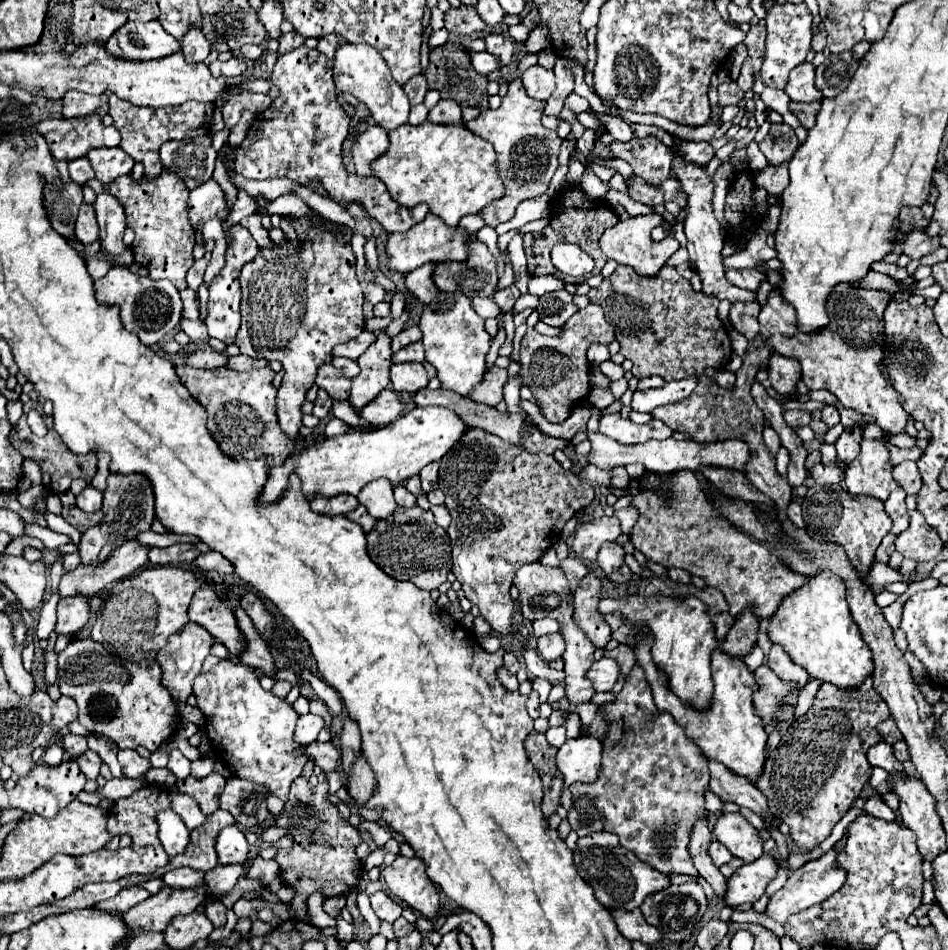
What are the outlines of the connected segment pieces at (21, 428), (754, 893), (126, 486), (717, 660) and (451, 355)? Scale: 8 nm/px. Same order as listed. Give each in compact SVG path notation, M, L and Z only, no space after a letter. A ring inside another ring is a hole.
M26 404L24 406L24 414L22 414L22 418L18 420L18 426L16 428L12 428L12 432L10 432L10 442L12 442L12 446L22 454L22 456L28 456L28 458L32 458L32 460L36 460L38 464L40 464L40 468L42 468L42 486L46 488L46 492L50 492L50 494L62 494L62 492L66 492L68 488L70 488L70 482L74 480L74 478L82 478L82 480L92 480L92 476L96 474L96 454L94 452L90 452L90 454L86 454L86 456L78 456L78 454L74 454L62 440L60 440L60 436L56 436L56 430L52 428L52 418L50 416L46 416L46 424L48 424L48 434L44 436L44 438L38 438L38 436L34 436L32 432L30 432L30 428L28 428L28 424L26 424L26 412L30 410L30 404ZM24 440L30 440L30 444L26 444Z
M764 854L762 860L756 860L752 864L744 864L730 880L728 880L728 892L726 892L726 904L738 906L744 902L754 904L764 894L766 886L776 878L780 864L774 856Z
M112 472L108 476L108 486L104 490L104 504L102 504L102 524L96 524L88 528L82 534L80 540L80 556L82 564L94 564L96 560L104 560L108 556L110 548L118 548L130 538L136 538L136 534L150 530L154 520L154 492L152 484L144 474L116 474Z
M638 634L638 644L636 644L636 660L646 672L646 680L652 686L654 702L660 712L670 712L676 720L686 730L686 736L698 744L708 760L724 764L730 772L736 776L744 776L752 784L760 778L766 762L766 742L768 742L768 732L764 730L764 722L760 716L756 716L752 694L756 692L756 682L752 672L748 672L746 664L742 660L732 660L730 656L724 656L724 652L712 654L712 676L714 676L714 696L708 712L696 712L694 708L684 706L668 688L666 676L656 668L650 656L650 644L652 636L648 634Z
M438 292L438 296L426 304L418 324L424 334L426 362L436 368L442 388L462 396L468 396L468 392L482 380L486 372L486 354L490 350L490 336L484 330L484 320L476 324L474 318L480 316L472 310L472 300L468 296L462 292Z

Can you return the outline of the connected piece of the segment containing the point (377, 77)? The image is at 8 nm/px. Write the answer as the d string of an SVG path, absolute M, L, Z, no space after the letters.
M342 44L336 48L334 84L340 92L348 92L348 94L356 96L360 102L364 102L370 108L374 120L382 128L394 130L408 122L410 102L404 96L402 86L390 76L388 66L384 64L384 58L374 48L368 48L368 44Z

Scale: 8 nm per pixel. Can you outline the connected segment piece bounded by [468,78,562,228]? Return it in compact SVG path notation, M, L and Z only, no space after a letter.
M520 78L510 82L508 94L502 98L502 106L498 110L484 110L478 118L468 122L468 130L490 142L498 154L498 174L504 180L506 194L504 198L488 204L488 208L481 210L478 215L486 220L486 225L496 227L508 222L514 216L516 206L526 200L534 198L536 194L546 192L546 184L550 184L556 168L558 168L558 150L562 140L554 130L546 130L540 122L542 110L546 104L532 100L522 86Z

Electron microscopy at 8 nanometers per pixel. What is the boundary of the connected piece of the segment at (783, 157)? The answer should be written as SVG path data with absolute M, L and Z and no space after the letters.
M772 124L768 136L758 144L766 160L774 166L790 160L798 148L798 138L794 130L786 124Z

